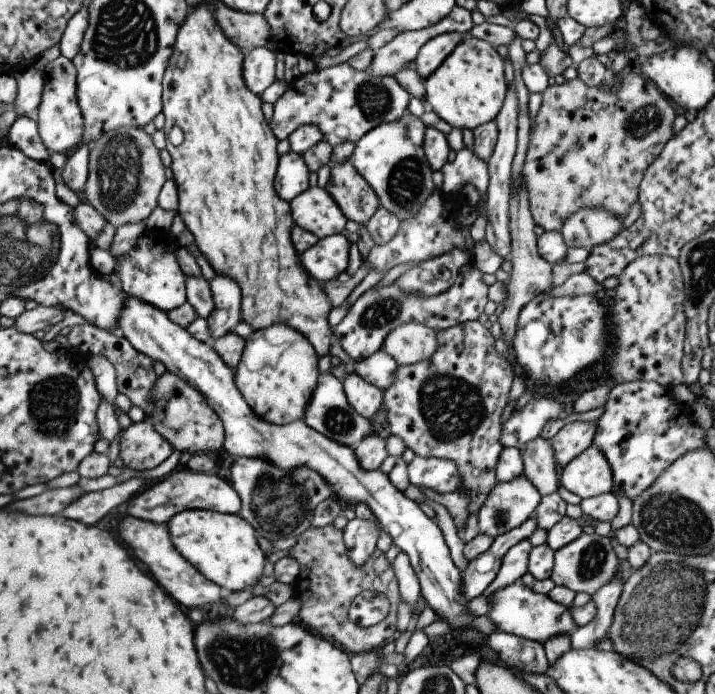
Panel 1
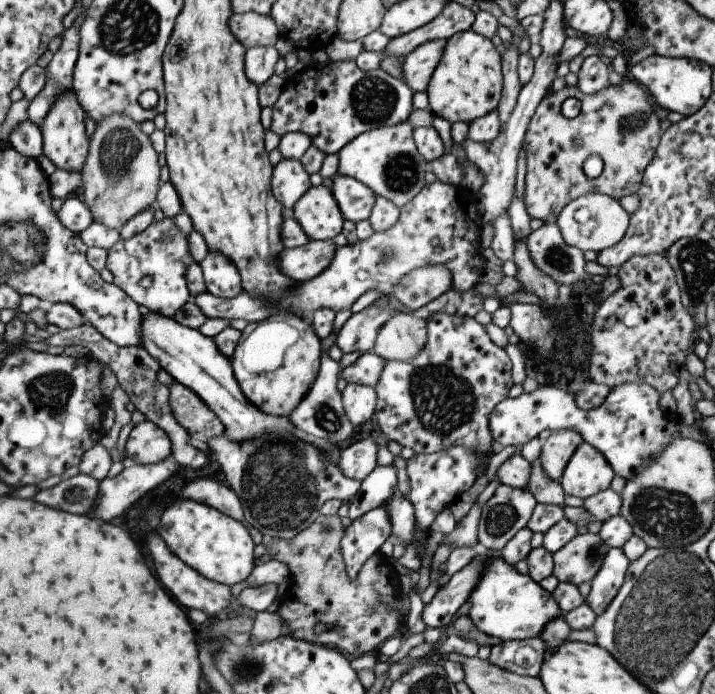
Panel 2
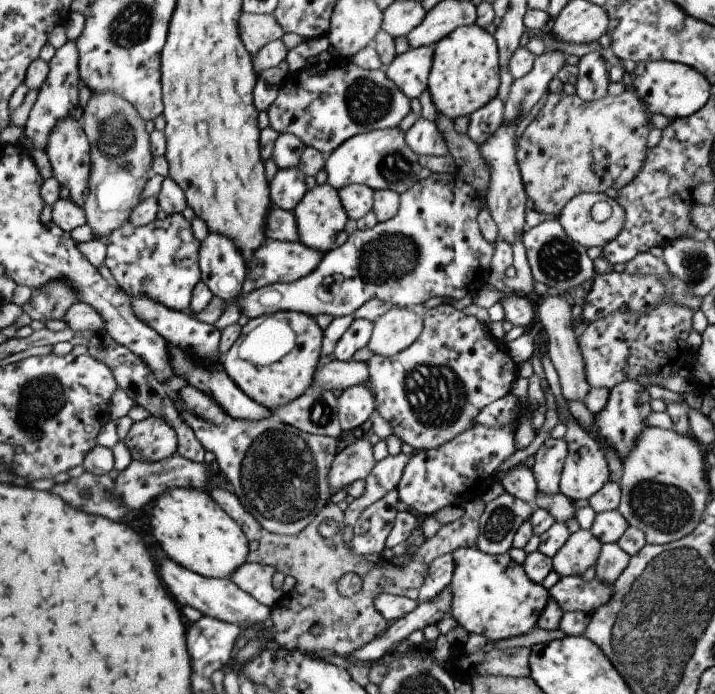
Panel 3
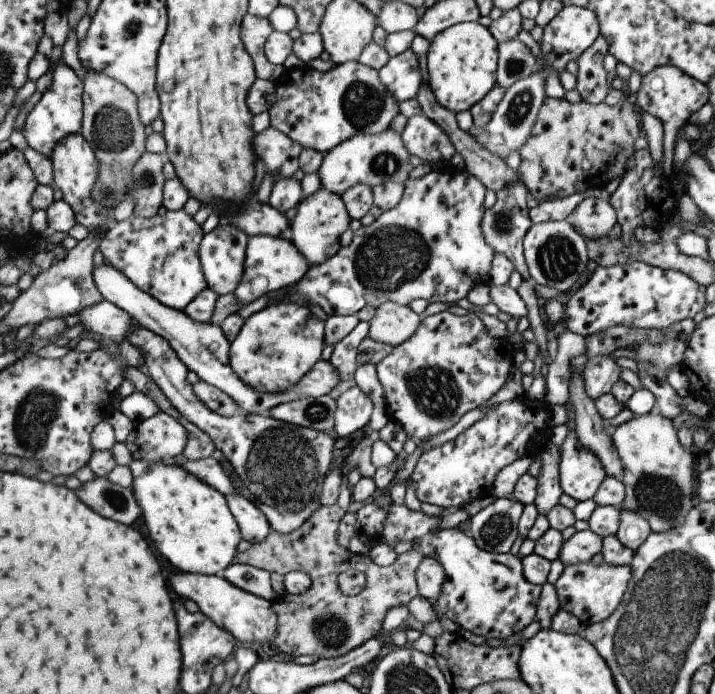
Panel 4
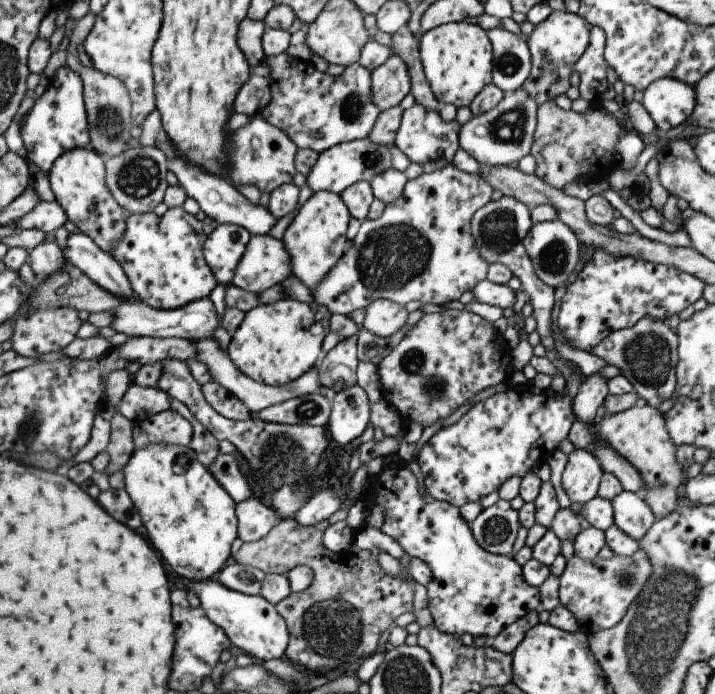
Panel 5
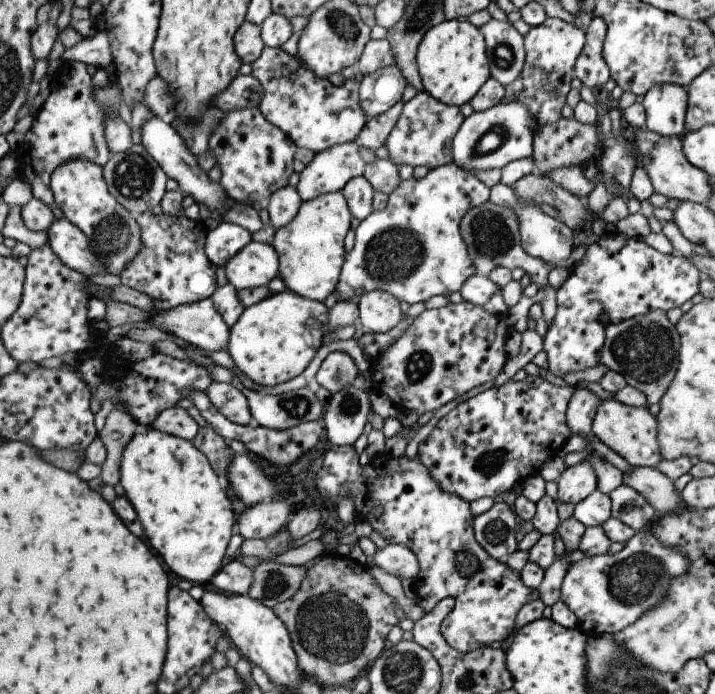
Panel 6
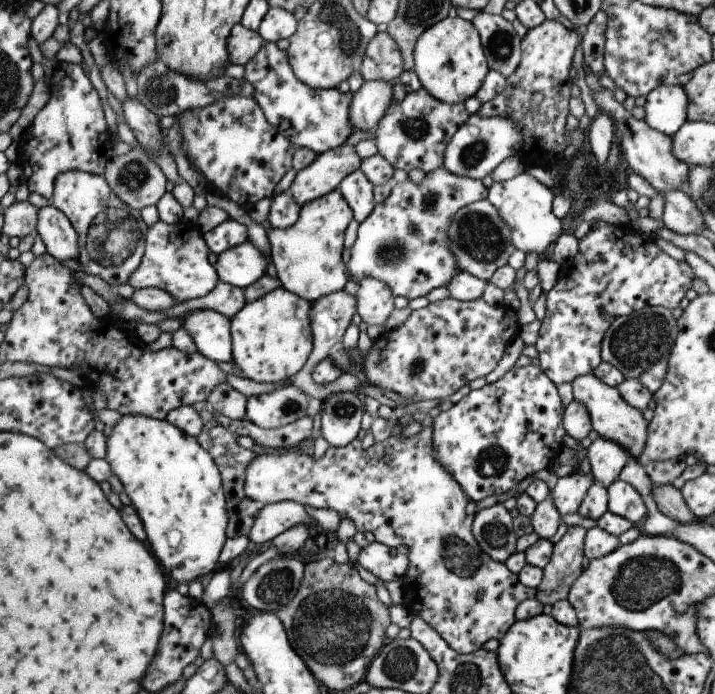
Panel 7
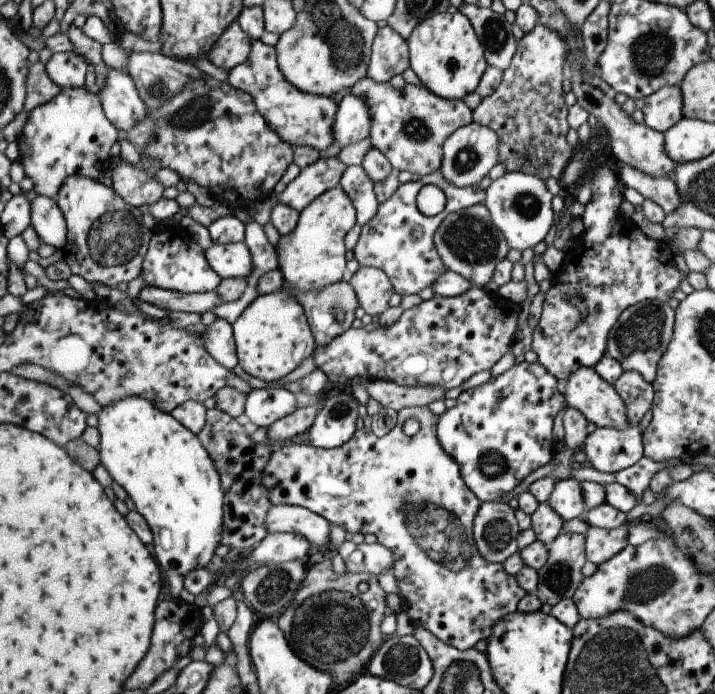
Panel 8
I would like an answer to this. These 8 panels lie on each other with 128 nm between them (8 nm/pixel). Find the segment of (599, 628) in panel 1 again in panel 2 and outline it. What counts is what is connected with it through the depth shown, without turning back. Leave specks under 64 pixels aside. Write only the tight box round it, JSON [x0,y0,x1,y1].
[584,547,628,616]

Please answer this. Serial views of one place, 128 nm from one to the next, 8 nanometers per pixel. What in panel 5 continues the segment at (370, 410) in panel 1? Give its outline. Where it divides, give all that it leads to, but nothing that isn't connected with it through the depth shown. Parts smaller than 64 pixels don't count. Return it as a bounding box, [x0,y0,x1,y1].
[326,386,370,446]

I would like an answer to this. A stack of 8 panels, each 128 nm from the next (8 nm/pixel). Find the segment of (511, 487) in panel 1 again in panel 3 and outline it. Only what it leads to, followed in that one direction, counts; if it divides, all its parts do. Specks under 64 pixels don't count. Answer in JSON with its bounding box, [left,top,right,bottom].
[475,494,532,555]

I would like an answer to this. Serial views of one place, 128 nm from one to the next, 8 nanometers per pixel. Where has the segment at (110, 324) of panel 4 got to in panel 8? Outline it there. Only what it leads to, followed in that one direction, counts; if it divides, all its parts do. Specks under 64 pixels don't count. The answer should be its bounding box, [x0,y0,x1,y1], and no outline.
[200,317,237,370]

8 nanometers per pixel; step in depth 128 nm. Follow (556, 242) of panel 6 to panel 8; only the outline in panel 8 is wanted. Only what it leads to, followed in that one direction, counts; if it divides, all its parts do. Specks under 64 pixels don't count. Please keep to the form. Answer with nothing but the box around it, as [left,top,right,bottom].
[483,171,553,250]

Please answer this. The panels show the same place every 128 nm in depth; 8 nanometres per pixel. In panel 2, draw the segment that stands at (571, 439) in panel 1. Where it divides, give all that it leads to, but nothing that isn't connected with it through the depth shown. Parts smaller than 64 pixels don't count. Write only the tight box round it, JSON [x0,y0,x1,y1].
[538,429,581,482]

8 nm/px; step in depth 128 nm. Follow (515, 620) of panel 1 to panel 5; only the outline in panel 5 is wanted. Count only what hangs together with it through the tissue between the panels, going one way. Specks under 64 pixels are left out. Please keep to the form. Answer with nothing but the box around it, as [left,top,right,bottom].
[360,462,540,637]

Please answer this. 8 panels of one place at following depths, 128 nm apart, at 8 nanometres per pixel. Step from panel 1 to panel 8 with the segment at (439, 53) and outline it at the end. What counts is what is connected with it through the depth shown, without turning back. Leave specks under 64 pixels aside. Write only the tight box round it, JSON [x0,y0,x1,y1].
[333,94,371,146]

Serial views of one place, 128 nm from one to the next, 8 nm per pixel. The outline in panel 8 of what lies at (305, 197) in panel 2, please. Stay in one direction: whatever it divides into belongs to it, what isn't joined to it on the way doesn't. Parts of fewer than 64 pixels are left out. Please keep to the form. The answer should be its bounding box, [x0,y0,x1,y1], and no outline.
[275,185,355,292]

